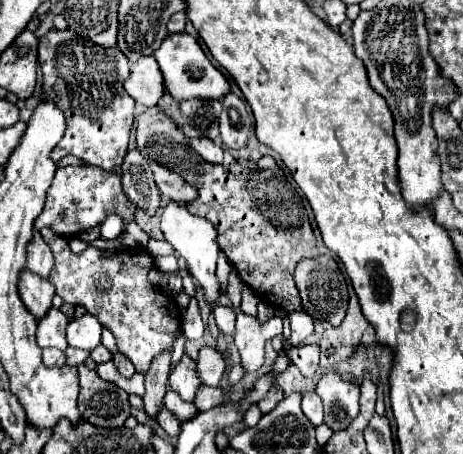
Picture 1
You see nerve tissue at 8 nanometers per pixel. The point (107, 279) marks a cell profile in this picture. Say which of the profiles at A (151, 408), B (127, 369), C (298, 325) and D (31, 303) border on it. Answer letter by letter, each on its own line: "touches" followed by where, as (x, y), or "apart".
A: touches (155, 357)
B: touches (129, 359)
C: apart
D: touches (52, 284)

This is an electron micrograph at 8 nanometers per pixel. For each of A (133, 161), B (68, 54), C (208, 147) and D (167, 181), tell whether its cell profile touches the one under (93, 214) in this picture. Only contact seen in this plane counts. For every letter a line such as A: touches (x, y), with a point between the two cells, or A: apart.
A: touches (125, 193)
B: touches (98, 166)
C: apart
D: apart

